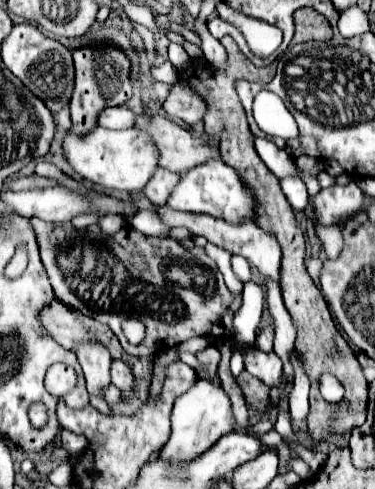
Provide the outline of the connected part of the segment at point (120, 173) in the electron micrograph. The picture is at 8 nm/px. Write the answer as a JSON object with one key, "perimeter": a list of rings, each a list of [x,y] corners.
{"perimeter":[[[97,127],[95,131],[87,133],[85,137],[75,137],[69,133],[63,141],[63,151],[71,167],[87,181],[101,185],[103,189],[111,191],[135,191],[139,193],[147,181],[153,177],[155,169],[159,167],[159,151],[153,143],[151,135],[141,129],[125,129],[125,131],[111,131]]]}

